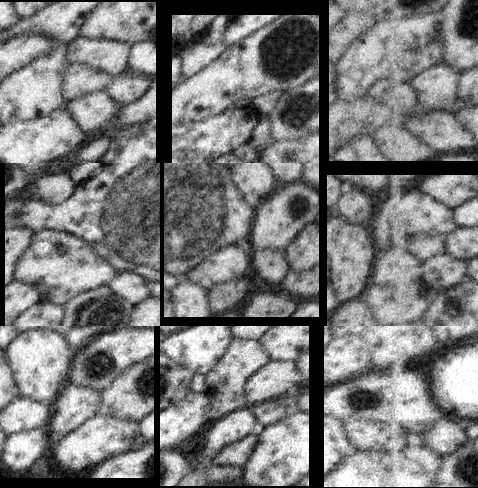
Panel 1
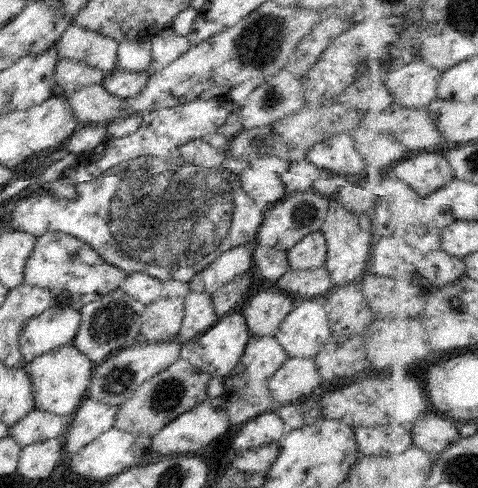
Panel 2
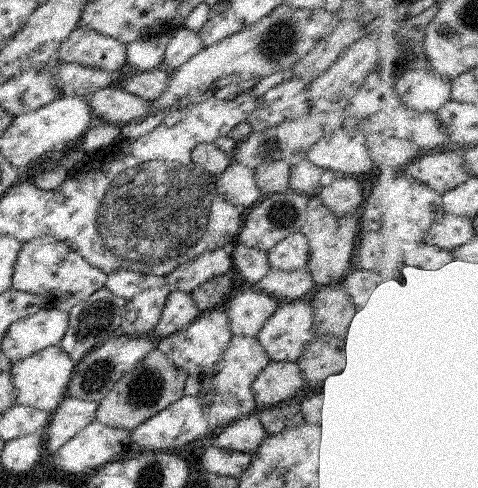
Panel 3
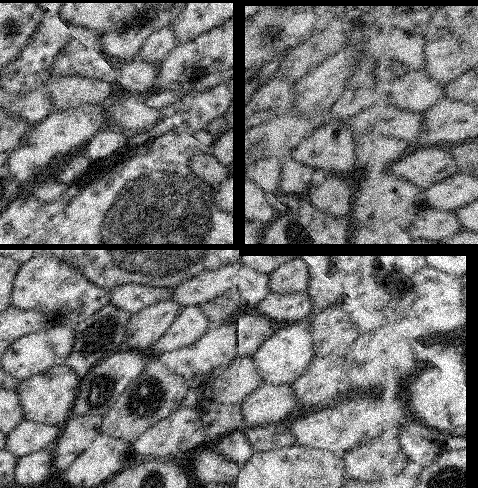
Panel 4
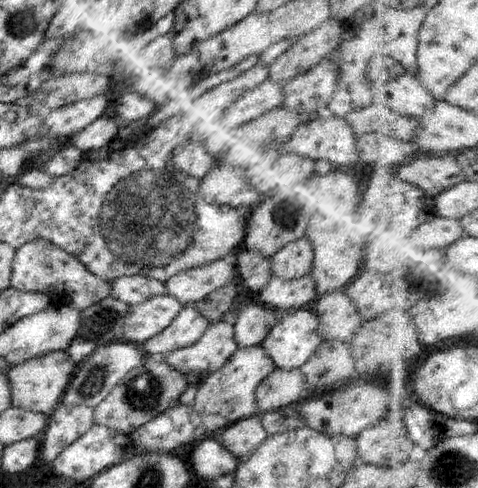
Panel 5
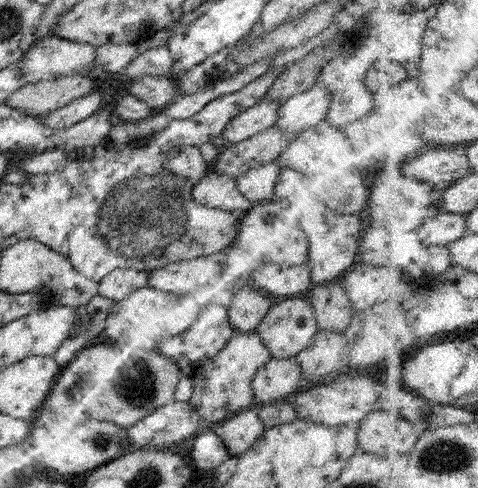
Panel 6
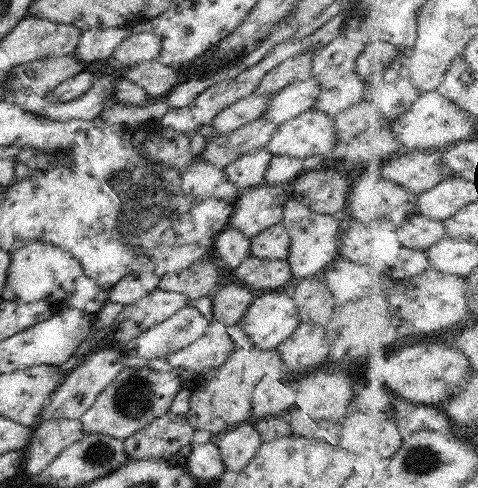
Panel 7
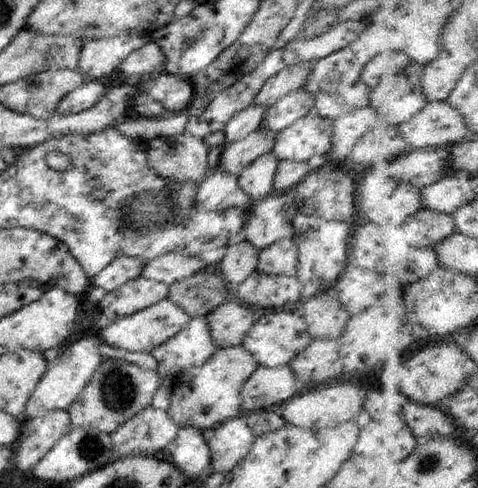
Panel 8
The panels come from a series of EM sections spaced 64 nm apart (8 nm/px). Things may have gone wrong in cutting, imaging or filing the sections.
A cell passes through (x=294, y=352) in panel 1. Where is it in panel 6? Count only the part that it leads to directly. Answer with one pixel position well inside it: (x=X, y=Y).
(x=289, y=328)

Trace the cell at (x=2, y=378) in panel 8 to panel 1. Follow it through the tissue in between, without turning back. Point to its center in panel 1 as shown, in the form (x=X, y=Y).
(x=40, y=363)

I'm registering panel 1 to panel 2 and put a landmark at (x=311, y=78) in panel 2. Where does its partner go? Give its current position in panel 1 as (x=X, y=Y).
(x=334, y=73)

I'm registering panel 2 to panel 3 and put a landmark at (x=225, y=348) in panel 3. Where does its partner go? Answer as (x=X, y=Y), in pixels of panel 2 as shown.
(x=243, y=349)

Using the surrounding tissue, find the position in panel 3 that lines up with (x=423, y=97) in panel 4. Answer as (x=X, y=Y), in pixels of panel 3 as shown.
(x=429, y=99)

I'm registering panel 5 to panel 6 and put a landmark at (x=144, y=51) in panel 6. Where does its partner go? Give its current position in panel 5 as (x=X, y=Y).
(x=139, y=44)

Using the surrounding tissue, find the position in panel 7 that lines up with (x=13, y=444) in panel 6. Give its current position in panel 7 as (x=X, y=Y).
(x=19, y=445)

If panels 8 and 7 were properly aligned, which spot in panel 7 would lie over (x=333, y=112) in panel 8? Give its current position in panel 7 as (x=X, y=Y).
(x=328, y=109)

